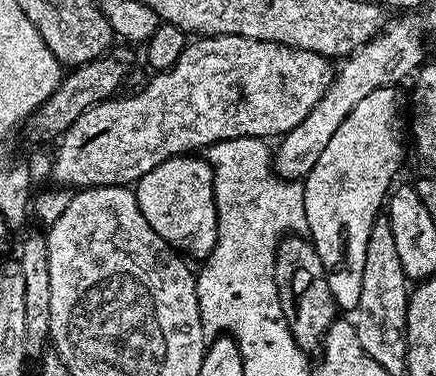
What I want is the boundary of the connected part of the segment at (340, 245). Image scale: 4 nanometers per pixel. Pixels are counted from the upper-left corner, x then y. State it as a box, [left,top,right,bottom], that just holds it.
[303,86,407,308]

